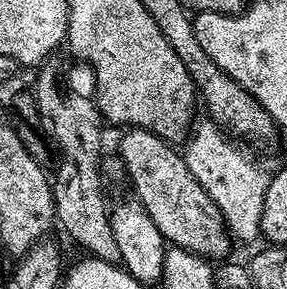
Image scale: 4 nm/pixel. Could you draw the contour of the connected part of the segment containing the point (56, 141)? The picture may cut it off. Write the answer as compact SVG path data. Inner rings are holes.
M50 56L40 64L34 89L38 124L63 160L52 180L55 219L69 238L86 248L91 257L118 264L121 252L101 194L102 115L94 99L96 73L82 60L60 57Z

